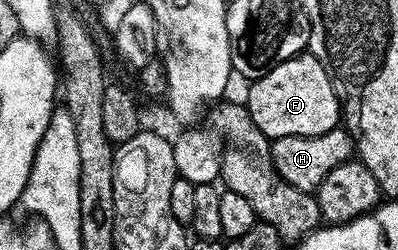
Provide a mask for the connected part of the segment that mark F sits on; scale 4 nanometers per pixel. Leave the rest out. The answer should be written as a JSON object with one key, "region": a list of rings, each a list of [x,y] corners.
{"region":[[[310,53],[282,61],[260,79],[251,80],[246,106],[250,117],[269,140],[282,137],[314,137],[341,126],[340,99],[322,65]]]}

